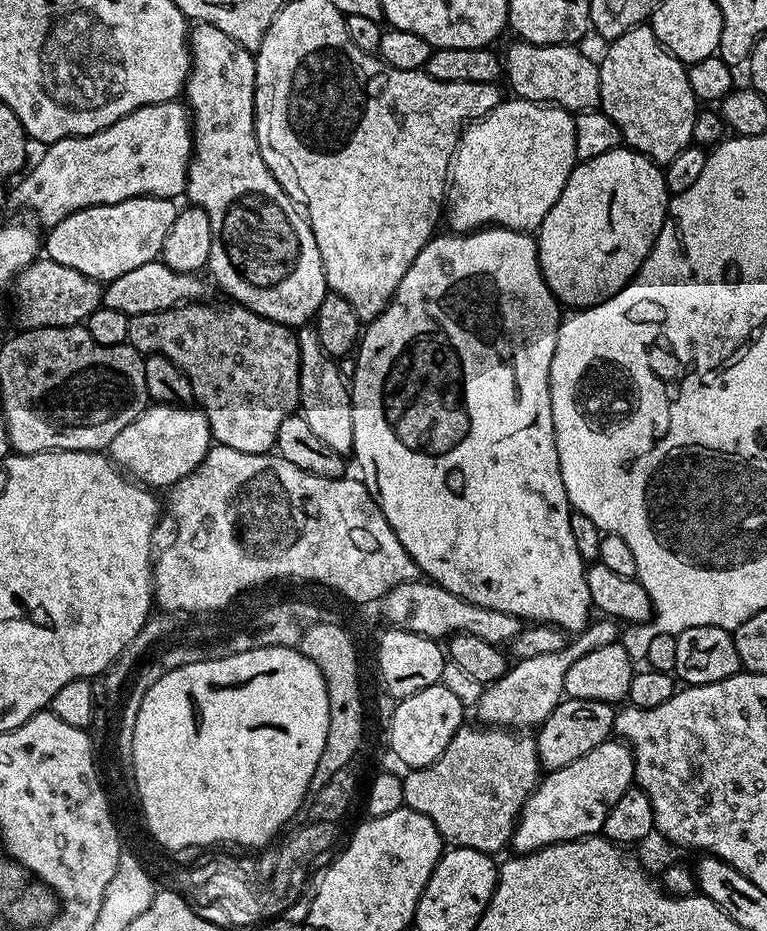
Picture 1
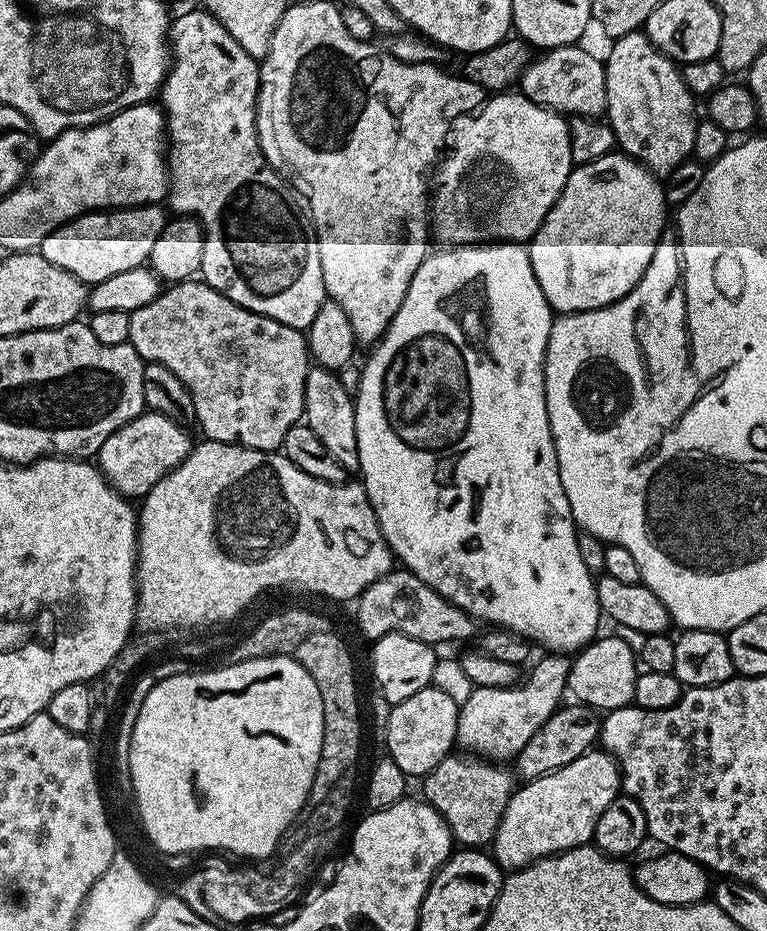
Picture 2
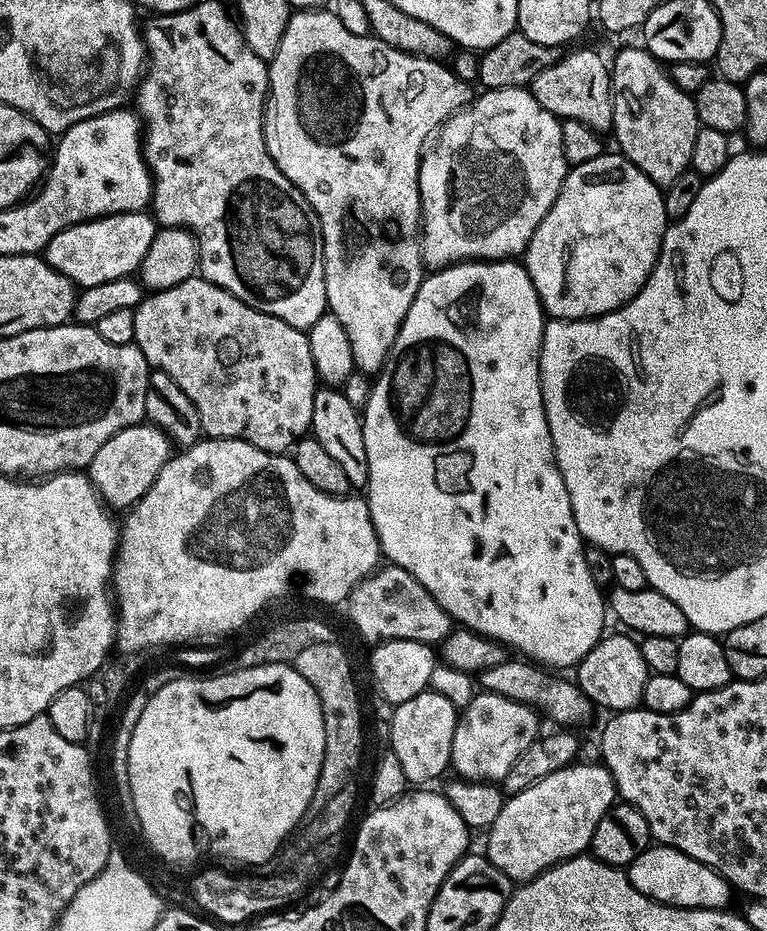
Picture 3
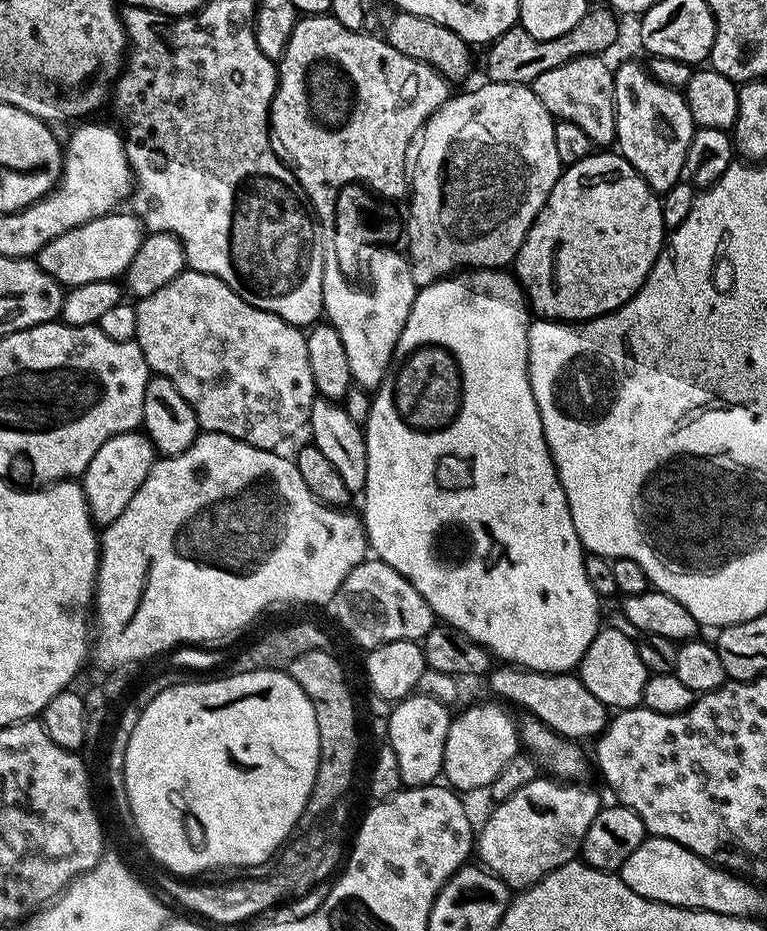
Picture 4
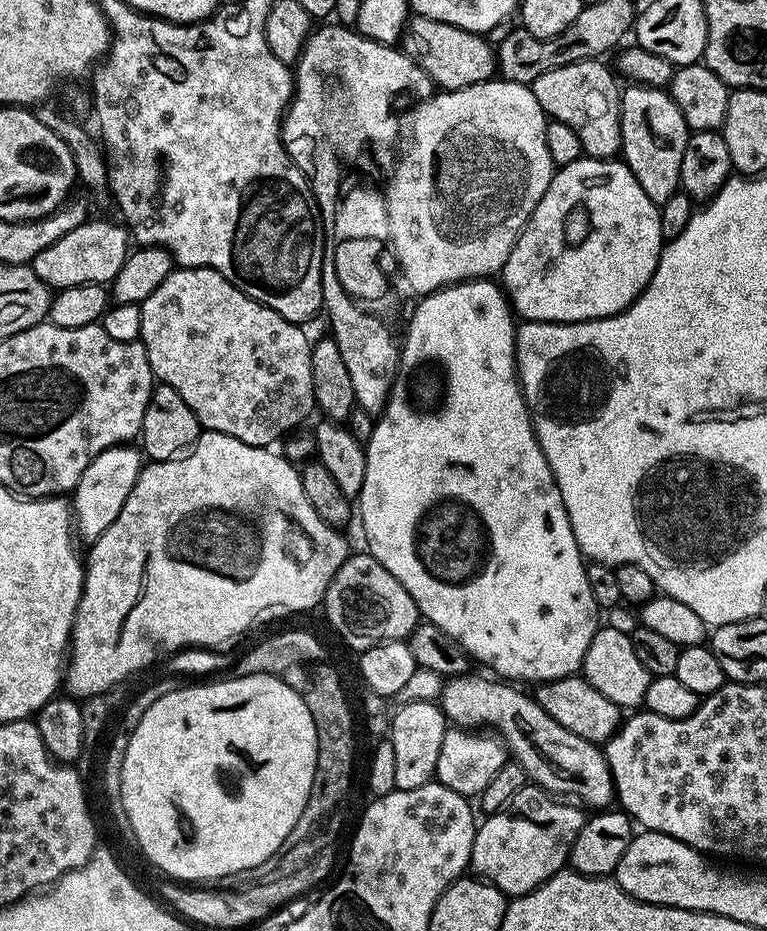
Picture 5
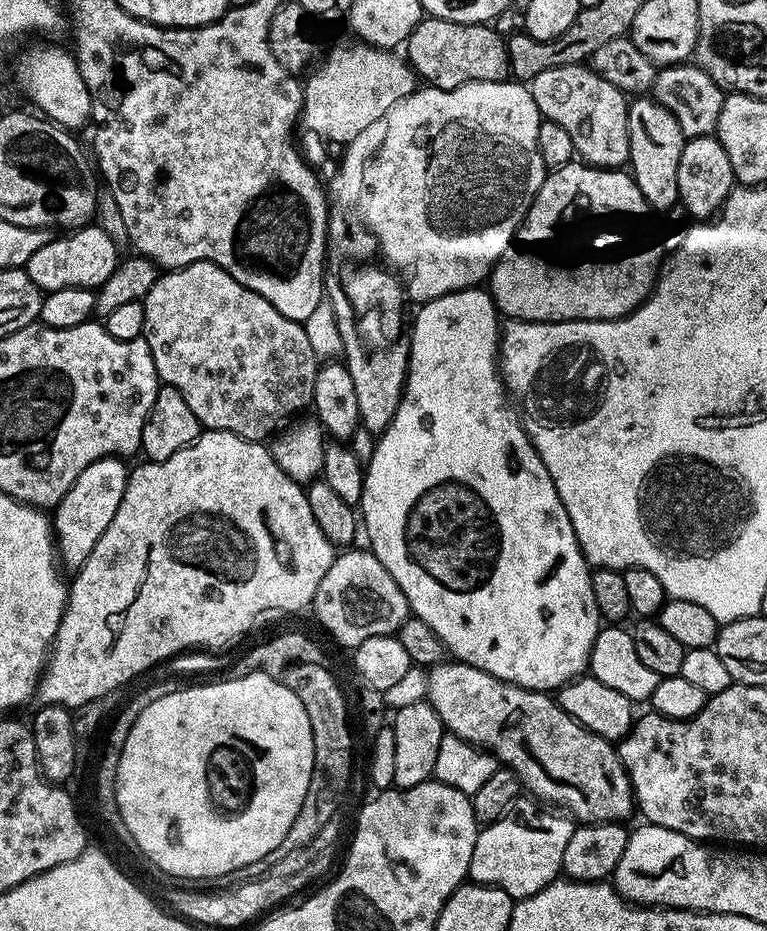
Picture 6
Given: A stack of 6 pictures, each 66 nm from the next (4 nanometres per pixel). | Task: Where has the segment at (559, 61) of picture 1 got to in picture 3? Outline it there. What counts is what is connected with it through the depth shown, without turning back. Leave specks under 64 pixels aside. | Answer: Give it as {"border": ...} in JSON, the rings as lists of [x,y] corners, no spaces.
{"border":[[[580,48],[577,52],[565,51],[546,70],[533,78],[532,96],[557,118],[577,120],[594,131],[607,133],[612,126],[612,78],[609,65],[596,52]]]}

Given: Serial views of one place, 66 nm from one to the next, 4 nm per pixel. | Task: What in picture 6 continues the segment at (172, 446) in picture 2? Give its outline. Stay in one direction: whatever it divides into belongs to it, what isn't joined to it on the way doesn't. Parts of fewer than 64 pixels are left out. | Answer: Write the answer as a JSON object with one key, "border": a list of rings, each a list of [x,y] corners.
{"border":[[[105,456],[103,460],[86,466],[86,470],[82,470],[82,474],[78,474],[78,478],[70,486],[68,493],[61,498],[59,504],[55,505],[54,539],[58,556],[65,565],[68,563],[72,570],[79,570],[86,562],[86,558],[90,558],[90,550],[94,550],[98,538],[102,538],[102,530],[106,530],[106,526],[110,526],[114,514],[118,514],[118,502],[122,502],[122,494],[126,494],[126,482],[130,471],[129,465],[124,464],[127,463],[123,459]]]}

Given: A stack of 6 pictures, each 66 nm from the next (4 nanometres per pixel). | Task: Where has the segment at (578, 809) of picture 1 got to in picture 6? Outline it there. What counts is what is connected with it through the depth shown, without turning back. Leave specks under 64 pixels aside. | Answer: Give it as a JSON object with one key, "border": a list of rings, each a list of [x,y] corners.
{"border":[[[521,798],[513,804],[509,815],[477,831],[474,854],[468,867],[469,877],[475,883],[490,884],[506,890],[506,894],[516,900],[525,900],[528,896],[538,894],[538,890],[561,875],[562,854],[566,854],[574,824],[567,815],[539,806],[544,807],[535,799]]]}

